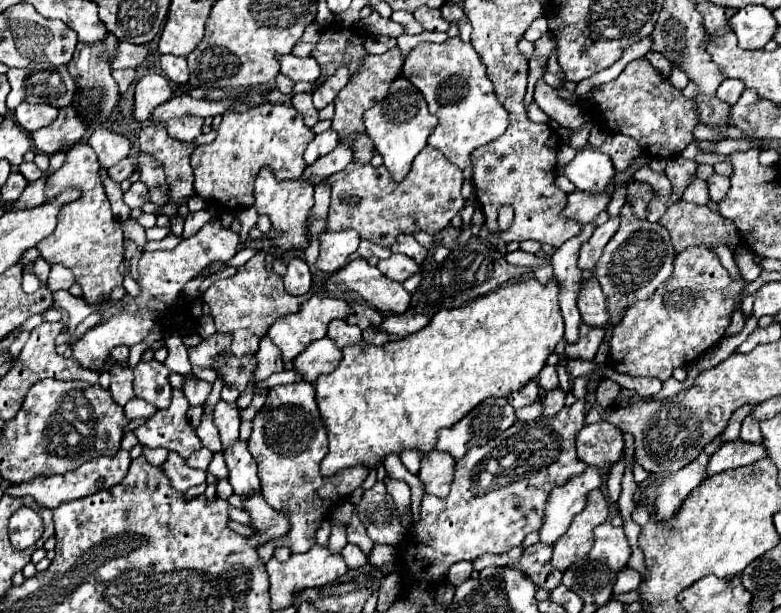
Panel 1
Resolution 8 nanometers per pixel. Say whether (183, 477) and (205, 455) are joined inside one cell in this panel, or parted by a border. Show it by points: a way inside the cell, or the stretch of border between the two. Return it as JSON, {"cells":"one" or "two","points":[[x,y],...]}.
{"cells":"two","points":[[186,459],[186,465],[190,466],[190,469],[207,471]]}

